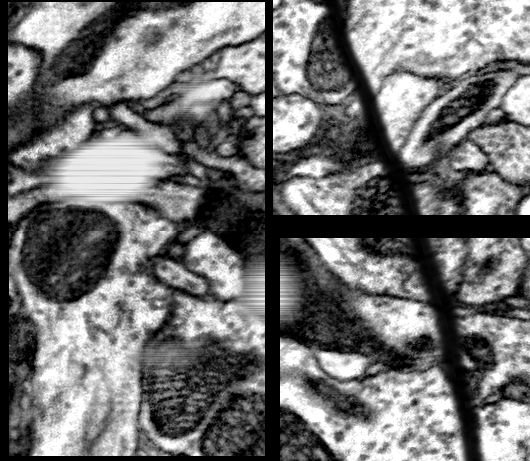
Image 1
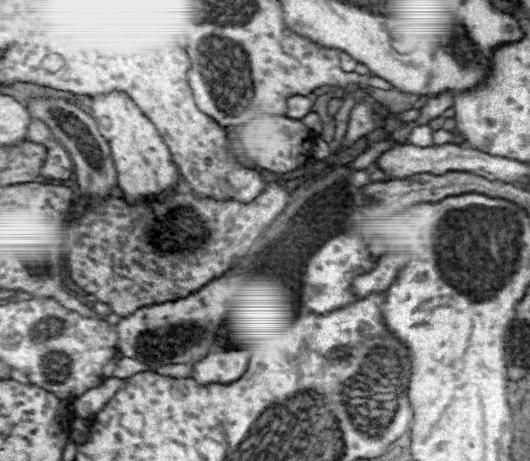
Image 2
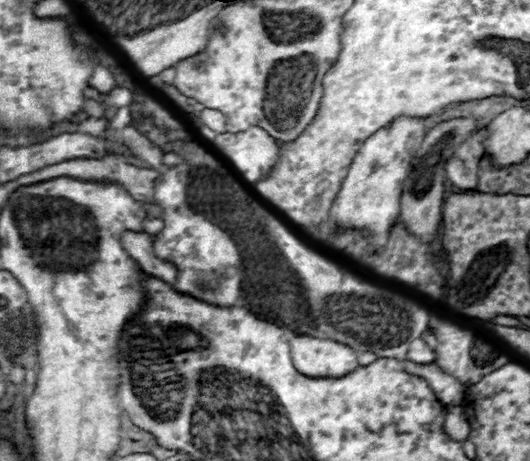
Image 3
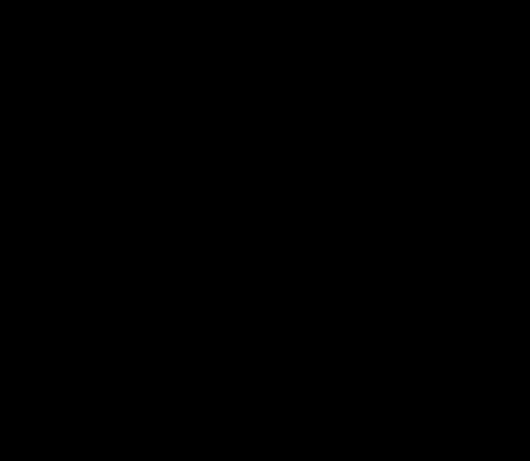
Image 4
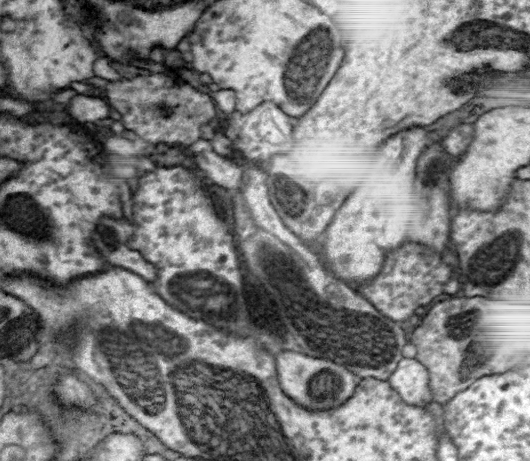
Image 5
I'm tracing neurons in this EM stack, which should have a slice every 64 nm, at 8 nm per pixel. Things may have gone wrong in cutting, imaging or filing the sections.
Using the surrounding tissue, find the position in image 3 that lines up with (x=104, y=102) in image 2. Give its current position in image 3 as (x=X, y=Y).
(x=416, y=113)

